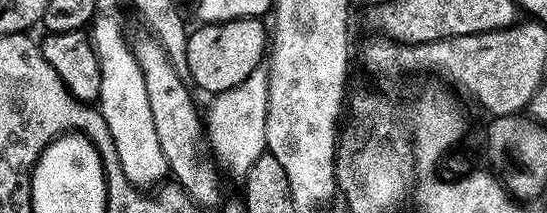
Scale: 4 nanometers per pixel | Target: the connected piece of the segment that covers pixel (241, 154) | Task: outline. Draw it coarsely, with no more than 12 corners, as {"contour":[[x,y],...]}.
{"contour":[[267,72],[217,92],[204,135],[237,181],[266,151]]}

